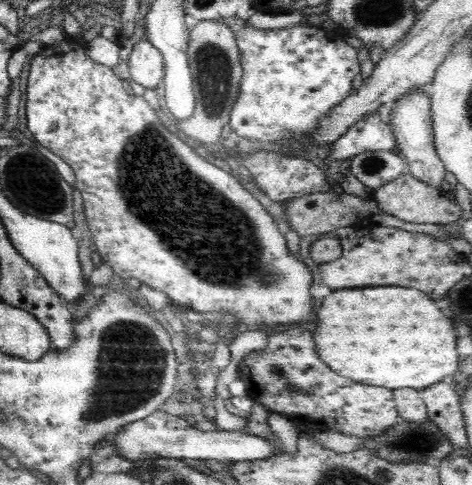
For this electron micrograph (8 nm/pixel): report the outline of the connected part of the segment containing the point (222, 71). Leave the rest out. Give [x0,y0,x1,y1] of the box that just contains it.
[176,20,243,146]

